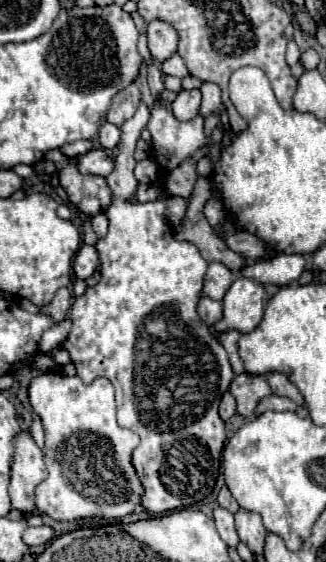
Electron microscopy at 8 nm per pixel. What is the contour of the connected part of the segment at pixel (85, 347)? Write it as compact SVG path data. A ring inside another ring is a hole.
M139 104L133 118L123 122L121 140L117 144L117 158L113 172L105 178L113 190L113 204L107 208L109 232L97 242L101 256L101 280L97 286L87 288L83 296L75 298L71 308L71 332L65 340L65 348L77 368L77 376L91 384L95 378L107 378L115 386L117 422L121 428L129 428L139 434L141 442L133 450L133 466L145 488L141 506L149 514L163 514L177 508L201 502L211 494L217 474L219 458L225 444L225 424L217 414L219 398L229 390L235 378L229 356L213 332L197 316L197 304L203 294L203 276L207 262L201 258L191 242L177 242L171 234L171 226L165 220L165 202L155 200L147 204L133 204L129 198L137 188L133 176L135 144L141 130L149 122L149 106Z

